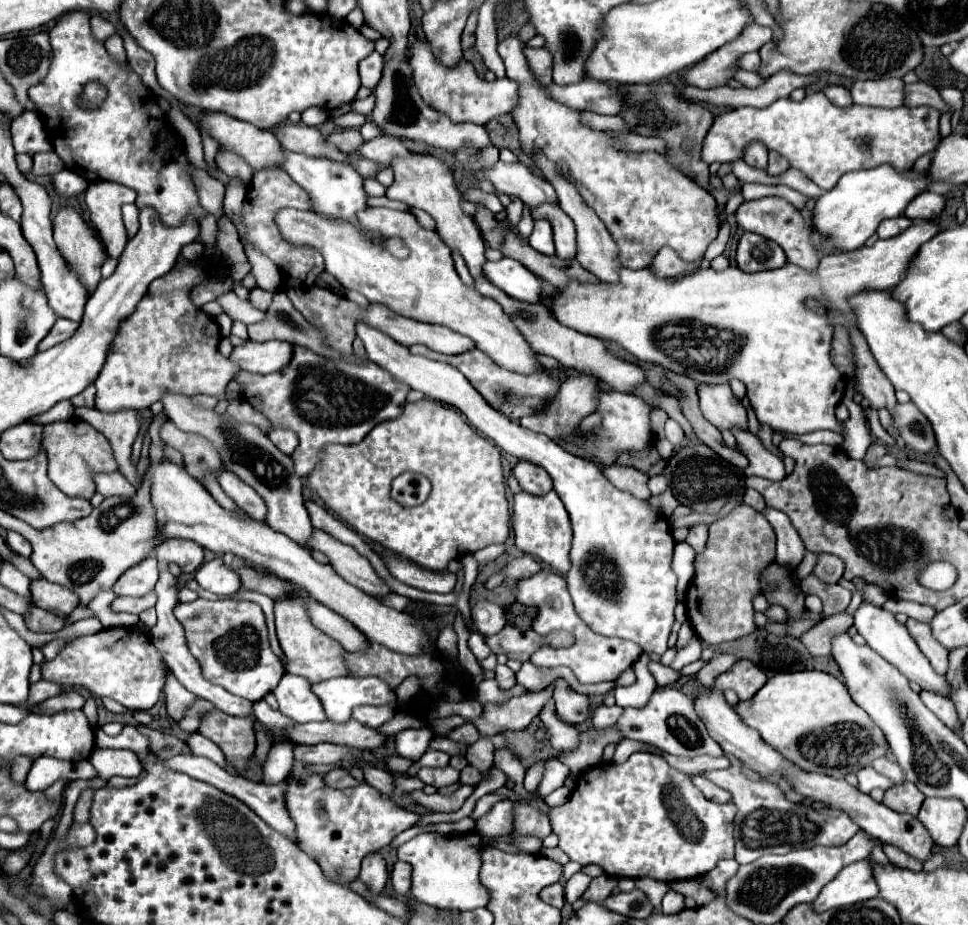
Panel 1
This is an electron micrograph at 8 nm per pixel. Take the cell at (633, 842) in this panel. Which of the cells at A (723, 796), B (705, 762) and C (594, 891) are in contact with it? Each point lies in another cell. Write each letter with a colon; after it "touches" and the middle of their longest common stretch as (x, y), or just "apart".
A: touches (704, 795)
B: touches (676, 768)
C: touches (611, 876)

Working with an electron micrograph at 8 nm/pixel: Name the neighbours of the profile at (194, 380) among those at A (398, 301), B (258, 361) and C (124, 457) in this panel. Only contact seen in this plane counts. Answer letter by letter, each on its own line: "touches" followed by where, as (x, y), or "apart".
A: apart
B: touches (235, 362)
C: touches (114, 412)

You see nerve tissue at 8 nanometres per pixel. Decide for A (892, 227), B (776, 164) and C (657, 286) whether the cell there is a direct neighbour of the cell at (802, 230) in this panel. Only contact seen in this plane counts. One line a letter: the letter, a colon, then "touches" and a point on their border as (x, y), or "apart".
A: apart
B: apart
C: touches (805, 268)

